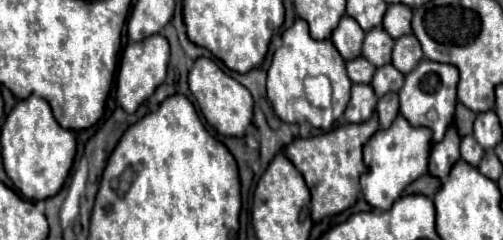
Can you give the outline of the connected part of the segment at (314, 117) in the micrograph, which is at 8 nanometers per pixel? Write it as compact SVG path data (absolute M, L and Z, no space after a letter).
M298 18L282 34L282 46L274 52L272 66L268 68L268 98L276 114L290 124L310 122L321 131L329 131L350 100L352 80L344 66L346 62L334 44L330 40L314 40L308 22Z

